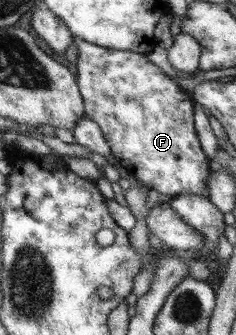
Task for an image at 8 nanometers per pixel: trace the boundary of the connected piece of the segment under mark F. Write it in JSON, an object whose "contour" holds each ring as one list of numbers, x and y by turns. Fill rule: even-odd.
{"contour":[[75,40,79,59,76,61,80,93,83,94,85,112,103,132,111,147,112,155,119,160,139,184,163,195,195,194,209,197,208,181,211,176,209,158,199,146,194,128,193,98,182,90,159,66,148,60,145,53,117,51,91,44,86,40]]}

